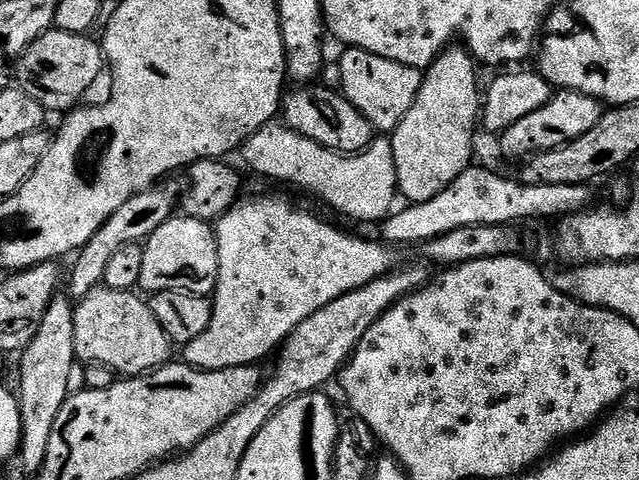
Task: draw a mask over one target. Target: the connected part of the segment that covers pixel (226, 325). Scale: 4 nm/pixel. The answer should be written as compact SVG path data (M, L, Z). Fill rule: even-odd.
M246 197L236 201L235 206L213 225L217 239L217 259L219 260L217 283L211 302L213 319L209 319L209 327L205 327L205 331L201 331L201 335L197 335L197 339L193 339L193 343L182 346L181 349L182 360L193 366L194 369L221 371L262 362L262 357L269 356L271 352L272 356L287 340L287 336L301 323L305 323L305 319L309 319L309 315L313 315L313 311L321 311L321 307L333 303L333 299L341 299L341 295L345 295L349 291L357 291L361 287L365 287L365 283L373 283L373 279L391 272L397 265L396 250L382 240L366 241L363 237L354 237L353 234L346 233L345 230L338 229L337 226L330 225L329 222L322 221L319 217L314 217L307 209L294 209L293 206L287 205L287 201L283 197Z

